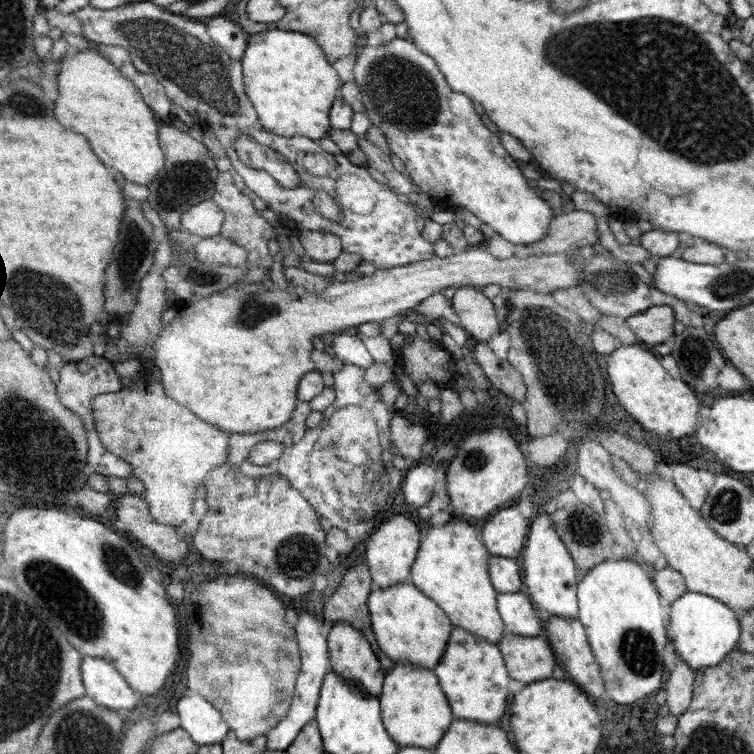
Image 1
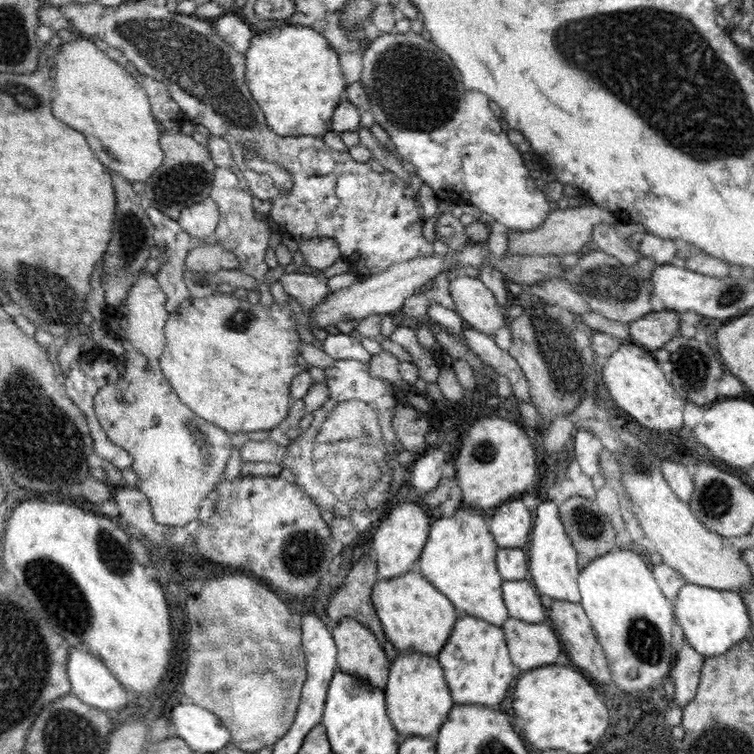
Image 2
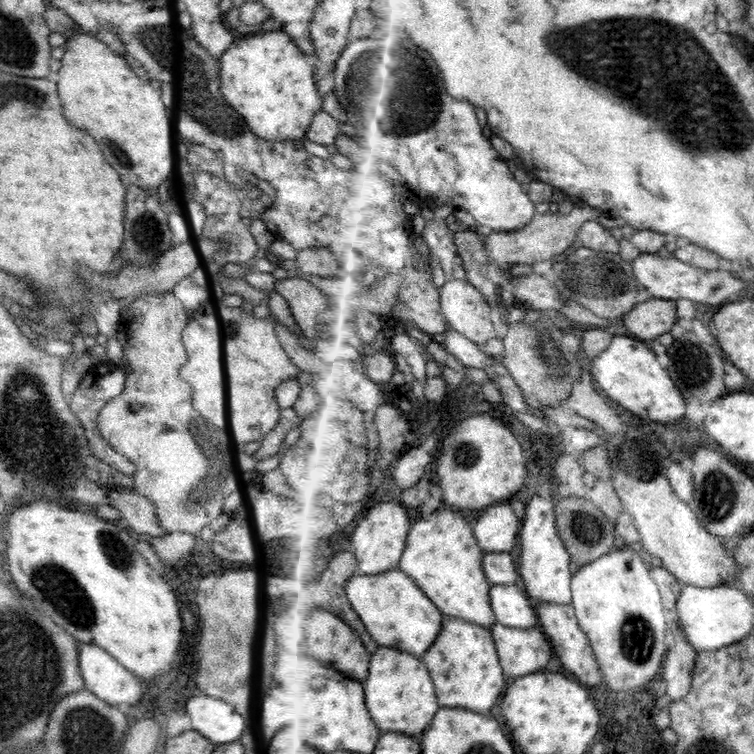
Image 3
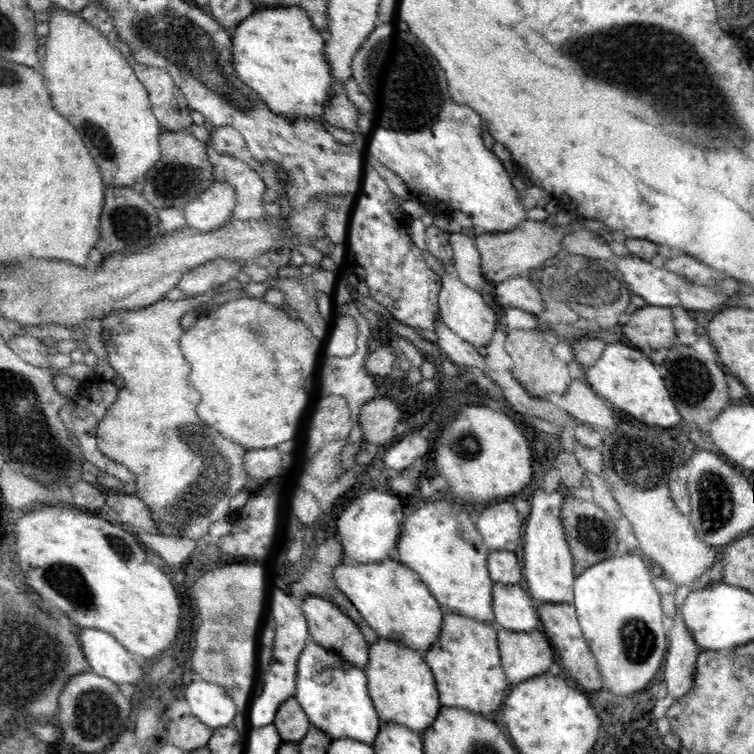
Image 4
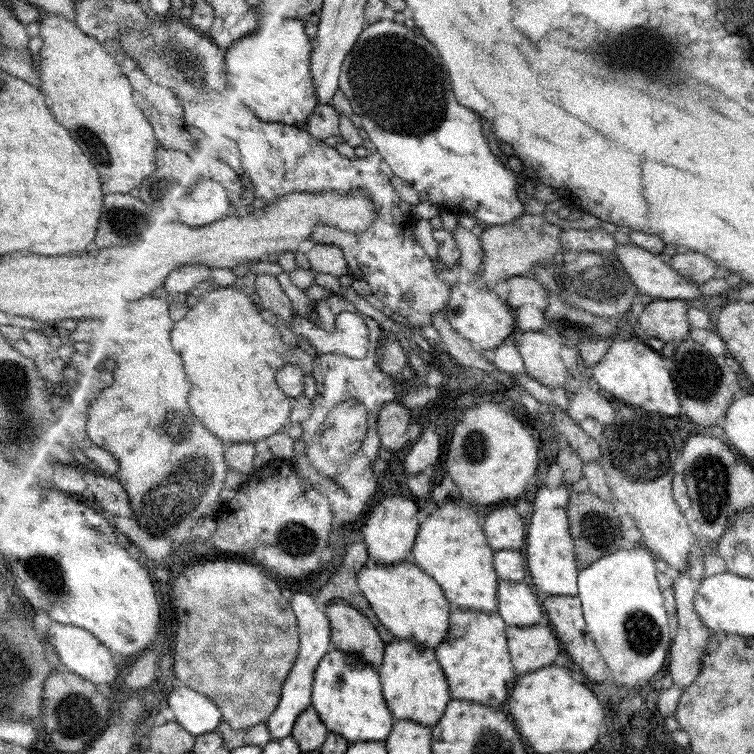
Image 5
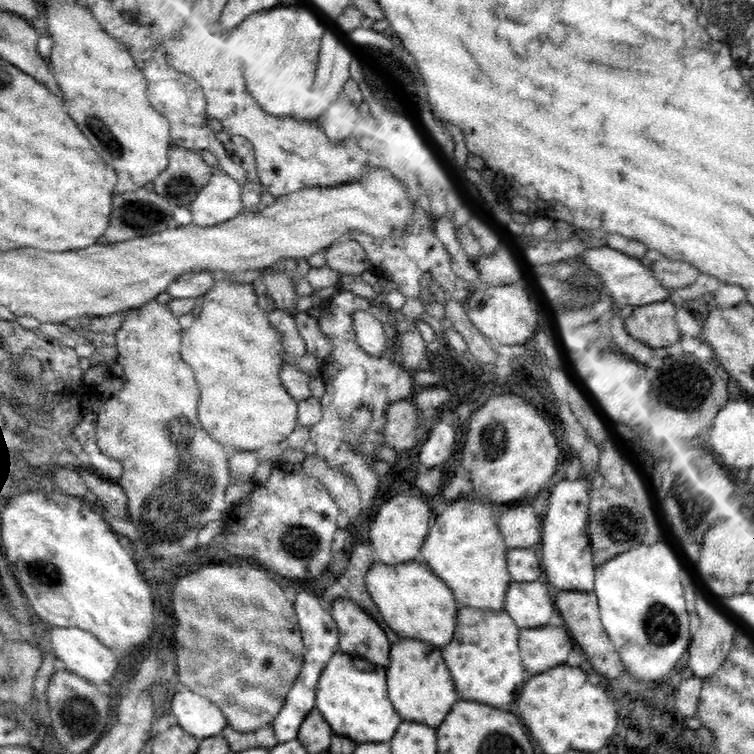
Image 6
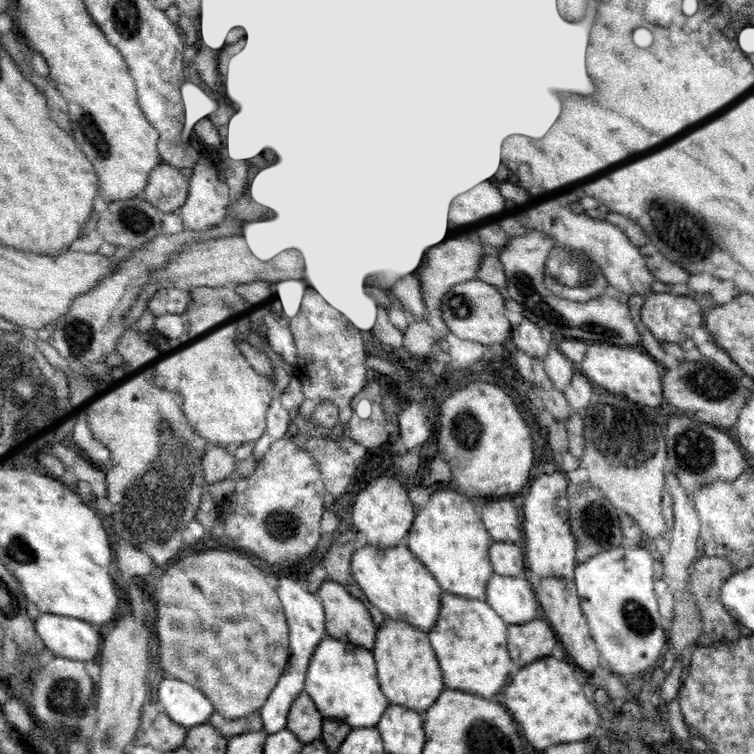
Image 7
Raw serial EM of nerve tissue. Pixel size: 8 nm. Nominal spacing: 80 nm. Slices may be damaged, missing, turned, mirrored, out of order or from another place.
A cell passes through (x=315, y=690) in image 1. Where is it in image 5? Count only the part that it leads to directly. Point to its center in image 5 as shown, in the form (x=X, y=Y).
(x=316, y=629)

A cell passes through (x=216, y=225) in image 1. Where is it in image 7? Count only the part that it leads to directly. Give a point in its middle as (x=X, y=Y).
(x=209, y=202)

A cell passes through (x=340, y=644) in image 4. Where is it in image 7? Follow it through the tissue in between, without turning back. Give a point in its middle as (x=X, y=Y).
(x=347, y=620)

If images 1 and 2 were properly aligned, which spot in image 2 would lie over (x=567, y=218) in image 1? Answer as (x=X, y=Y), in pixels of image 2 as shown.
(x=570, y=213)

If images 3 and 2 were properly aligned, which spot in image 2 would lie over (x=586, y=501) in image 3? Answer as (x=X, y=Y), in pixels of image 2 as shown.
(x=591, y=499)

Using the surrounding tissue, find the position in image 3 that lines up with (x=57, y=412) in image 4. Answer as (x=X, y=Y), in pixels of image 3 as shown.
(x=61, y=399)

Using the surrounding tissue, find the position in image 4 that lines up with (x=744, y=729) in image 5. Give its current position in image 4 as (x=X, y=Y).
(x=740, y=733)

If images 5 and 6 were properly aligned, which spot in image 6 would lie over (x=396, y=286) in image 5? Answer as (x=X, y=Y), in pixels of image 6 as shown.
(x=418, y=281)

